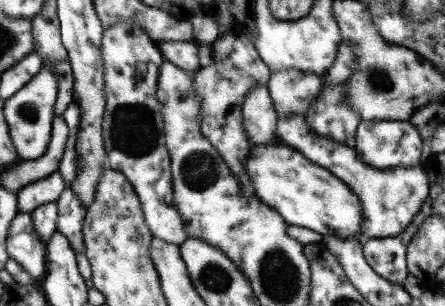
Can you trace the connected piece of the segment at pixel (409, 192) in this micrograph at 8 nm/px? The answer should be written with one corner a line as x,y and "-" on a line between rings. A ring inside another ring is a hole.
288,114
276,120
277,140
299,151
313,164
325,168
345,183
361,201
363,239
385,238
401,234
427,198
427,174
421,164
399,168
373,168
360,159
354,149
328,136
317,136
308,129
303,114

